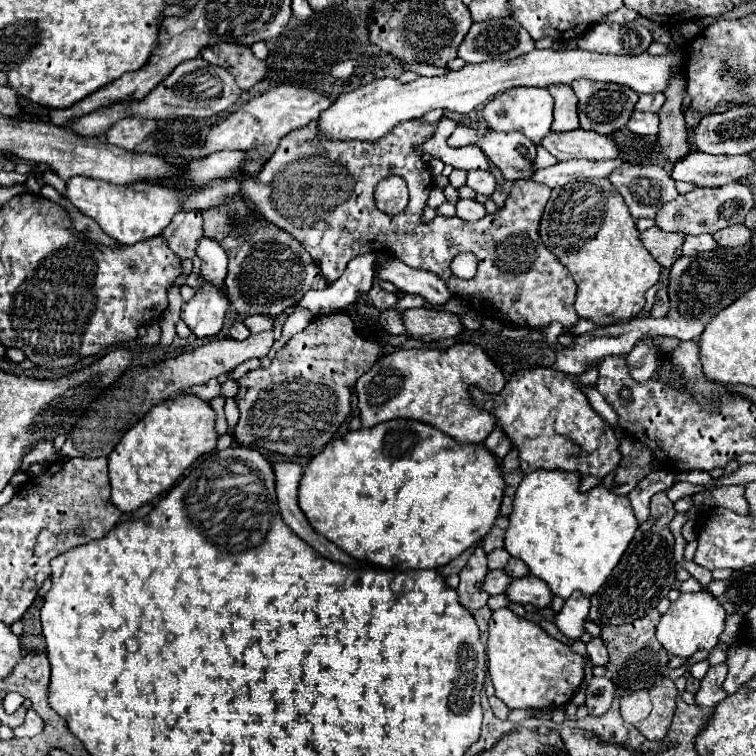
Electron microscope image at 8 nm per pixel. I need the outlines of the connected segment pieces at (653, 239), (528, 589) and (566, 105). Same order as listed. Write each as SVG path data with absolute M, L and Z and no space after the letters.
M652 227L644 233L640 233L640 239L644 247L650 251L650 255L666 269L672 267L672 263L682 255L682 243L686 235L678 233L668 233L662 231L660 227Z
M528 575L526 579L514 579L506 591L510 601L514 603L532 603L538 609L544 609L552 603L552 593L546 587L544 581L540 581L534 575Z
M550 85L548 87L550 95L554 97L554 123L552 131L564 133L564 131L574 131L580 127L578 121L578 97L574 95L572 87L568 85Z

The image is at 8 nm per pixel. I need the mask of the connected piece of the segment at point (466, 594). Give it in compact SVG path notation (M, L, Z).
M476 547L466 567L460 571L460 582L456 589L460 595L460 603L470 611L482 609L490 597L486 595L486 591L482 591L482 579L486 579L486 571L488 571L486 553L482 551L482 547Z

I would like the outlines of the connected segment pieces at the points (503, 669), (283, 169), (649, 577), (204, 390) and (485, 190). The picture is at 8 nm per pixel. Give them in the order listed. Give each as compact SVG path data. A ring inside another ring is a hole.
M508 607L492 611L486 655L496 697L502 699L508 709L564 707L582 685L588 667L588 657L572 653L564 643L550 637L538 623L518 617Z
M410 119L378 141L304 141L296 145L292 145L292 133L288 133L262 171L240 181L240 189L262 211L264 219L288 231L306 247L328 281L336 281L348 261L360 253L392 251L414 269L442 275L450 293L464 299L478 315L484 313L486 319L530 329L560 321L570 331L578 323L574 311L576 283L538 235L538 225L550 199L546 185L530 179L514 181L506 205L474 223L458 217L436 217L430 223L422 223L424 201L434 183L430 167L412 147L428 139L434 127ZM390 175L400 175L408 181L410 201L400 215L386 215L376 207L374 189ZM462 251L478 257L478 273L468 281L450 271L452 259Z
M656 493L650 501L650 517L640 525L640 533L628 545L628 551L622 555L620 563L614 567L606 585L590 597L592 607L588 617L596 625L624 625L634 619L650 613L660 599L668 595L676 581L676 559L674 559L674 535L668 529L674 517L674 505L666 497L666 493Z
M210 379L208 383L204 383L204 385L196 385L196 387L190 387L186 393L192 393L192 395L198 395L198 397L202 397L202 399L212 399L212 397L216 397L218 393L220 393L220 383L218 383L218 379Z
M468 171L468 187L472 187L476 193L490 197L496 189L496 179L490 171Z

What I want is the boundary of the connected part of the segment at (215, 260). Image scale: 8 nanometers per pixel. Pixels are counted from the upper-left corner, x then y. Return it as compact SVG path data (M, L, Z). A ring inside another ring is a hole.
M202 237L198 241L196 255L200 257L200 271L206 277L206 281L216 283L218 287L224 287L228 257L222 251L222 247L218 247L218 243L214 243L214 239L204 239Z

